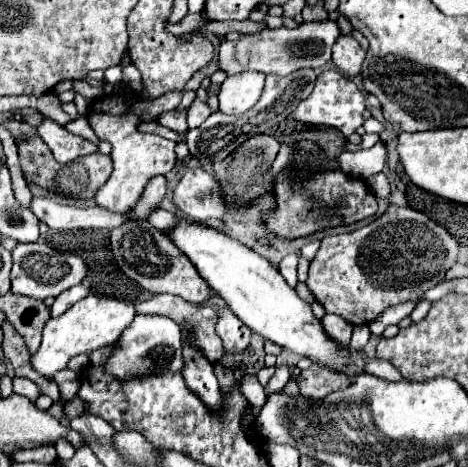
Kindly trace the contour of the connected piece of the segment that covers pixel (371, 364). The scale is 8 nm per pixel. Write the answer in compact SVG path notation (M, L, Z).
M366 358L364 360L364 370L374 376L380 376L380 378L386 378L386 380L392 380L392 382L400 382L402 376L398 374L398 370L388 362L388 360L378 360L378 358Z

